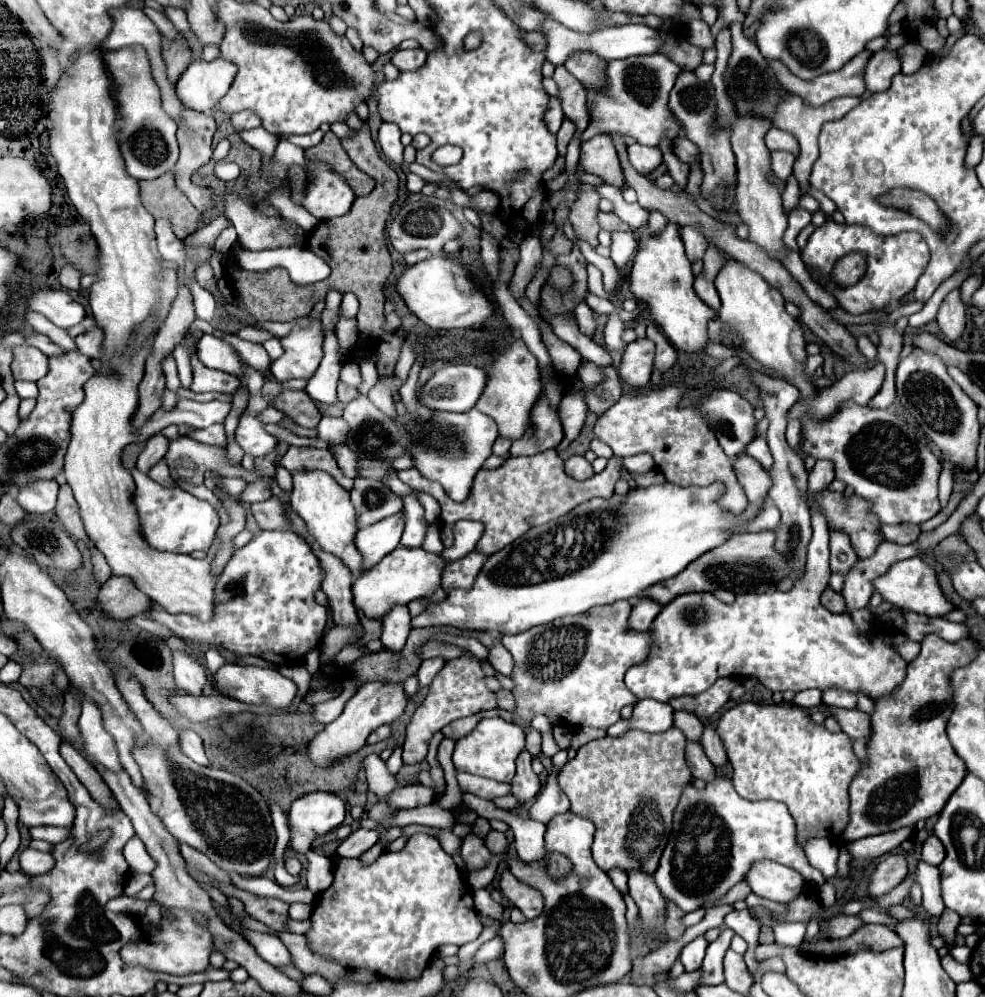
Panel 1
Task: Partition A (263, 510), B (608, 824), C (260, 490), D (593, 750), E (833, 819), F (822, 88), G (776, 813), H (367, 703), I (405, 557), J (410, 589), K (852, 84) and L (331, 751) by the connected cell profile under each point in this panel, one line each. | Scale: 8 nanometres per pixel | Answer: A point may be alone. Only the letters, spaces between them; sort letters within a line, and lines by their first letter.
A
B D
C
E
F K
G
H L
I J

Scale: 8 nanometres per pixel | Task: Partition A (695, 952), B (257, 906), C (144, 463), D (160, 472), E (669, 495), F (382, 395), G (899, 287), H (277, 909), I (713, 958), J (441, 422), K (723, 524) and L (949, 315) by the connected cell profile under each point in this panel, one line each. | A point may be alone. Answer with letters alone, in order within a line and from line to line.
A
B H
C
D
E K
F
G
I
J
L

